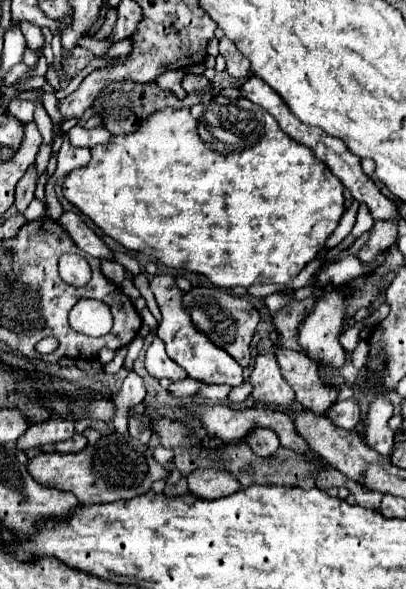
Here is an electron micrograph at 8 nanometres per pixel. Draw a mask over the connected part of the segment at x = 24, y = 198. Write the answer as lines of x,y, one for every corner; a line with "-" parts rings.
34,163
34,165
28,167
24,177
16,185
16,207
18,207
20,213
24,213
28,203
34,199
36,183
38,183
38,171
36,171
36,163

